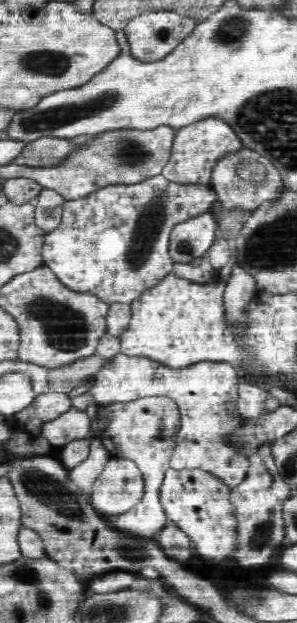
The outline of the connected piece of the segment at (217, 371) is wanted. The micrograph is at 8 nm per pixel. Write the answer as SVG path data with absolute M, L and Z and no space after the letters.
M119 353L81 391L91 394L97 404L127 402L144 396L165 395L172 398L180 410L181 426L169 466L175 470L199 469L210 472L234 489L244 482L249 470L248 457L238 456L222 440L243 420L236 410L238 374L228 362L201 361L182 369L173 369L147 357L127 357Z

